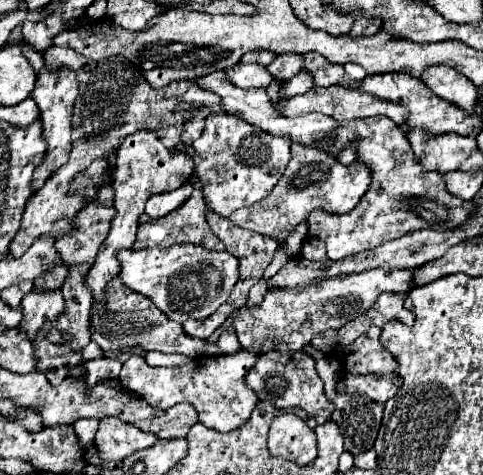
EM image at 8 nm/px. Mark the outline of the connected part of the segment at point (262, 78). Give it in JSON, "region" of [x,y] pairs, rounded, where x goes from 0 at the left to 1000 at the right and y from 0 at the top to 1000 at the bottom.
{"region":[[[501,131],[472,143],[468,160],[493,185],[551,185],[567,168],[567,160],[547,139],[501,135]]]}

